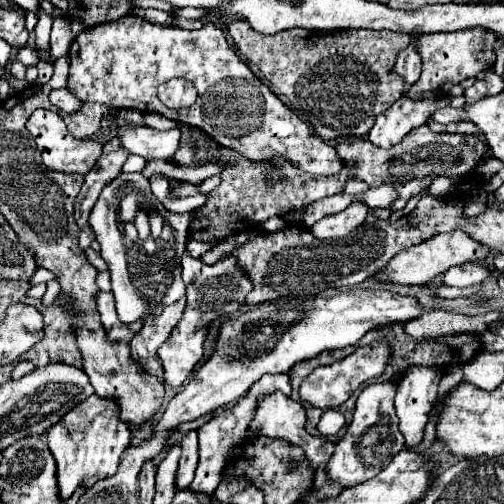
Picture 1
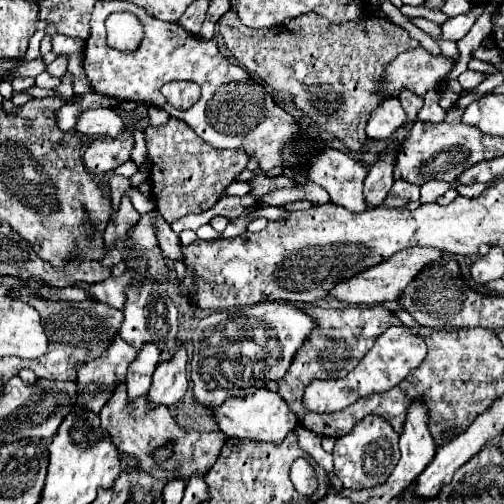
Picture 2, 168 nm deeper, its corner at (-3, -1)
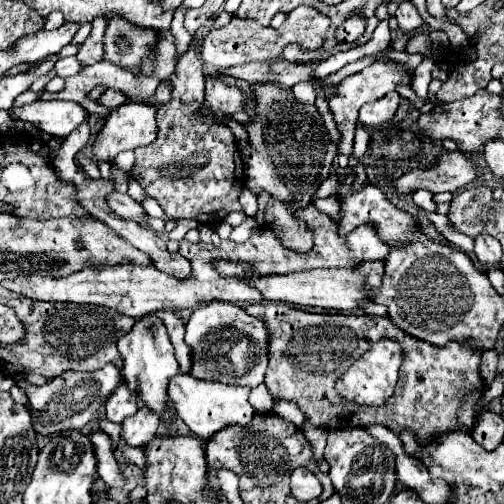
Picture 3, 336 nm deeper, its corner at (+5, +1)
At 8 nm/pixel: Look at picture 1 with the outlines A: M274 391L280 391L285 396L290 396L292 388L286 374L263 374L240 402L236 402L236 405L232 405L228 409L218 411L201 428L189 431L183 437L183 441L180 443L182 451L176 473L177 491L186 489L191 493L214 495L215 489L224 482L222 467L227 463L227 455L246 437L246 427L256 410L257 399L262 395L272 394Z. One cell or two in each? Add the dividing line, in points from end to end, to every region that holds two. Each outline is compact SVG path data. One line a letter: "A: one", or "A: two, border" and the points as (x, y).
A: two, border (197, 430), (199, 457), (193, 477), (186, 489)

